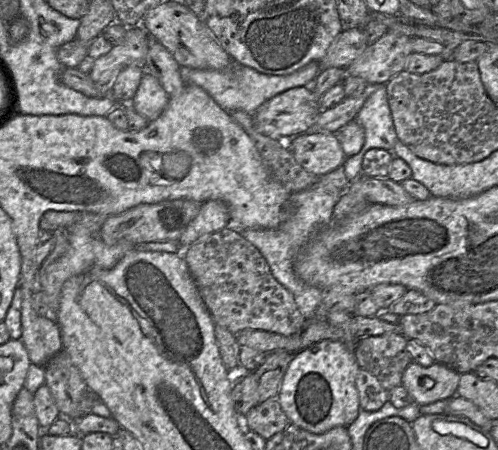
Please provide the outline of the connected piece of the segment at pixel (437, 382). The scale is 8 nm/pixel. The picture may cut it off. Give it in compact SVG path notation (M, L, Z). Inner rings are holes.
M411 362L402 375L402 386L414 403L421 406L456 396L460 376L457 371L441 363L423 367Z

